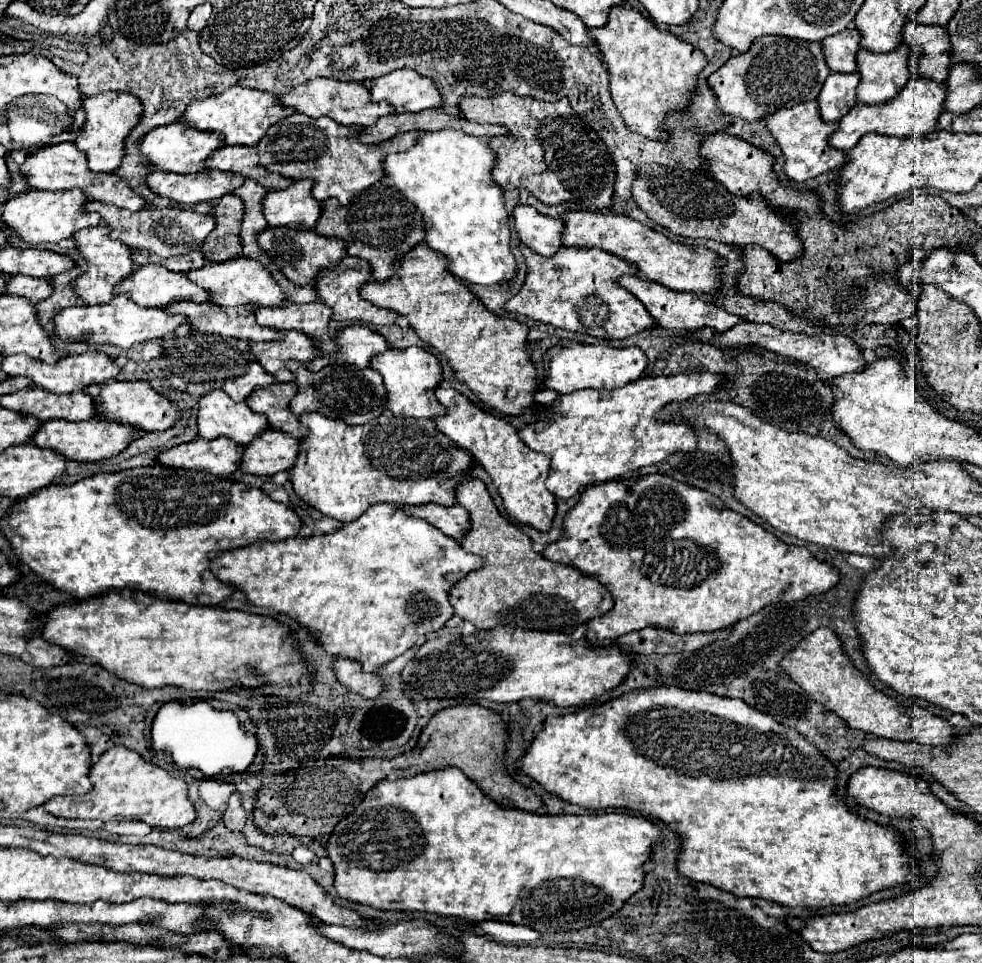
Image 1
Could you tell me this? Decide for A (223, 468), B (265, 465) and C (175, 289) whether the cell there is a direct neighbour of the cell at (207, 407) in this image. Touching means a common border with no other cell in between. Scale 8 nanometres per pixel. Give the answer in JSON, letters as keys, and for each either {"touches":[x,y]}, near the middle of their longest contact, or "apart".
{"A":{"touches":[223,436]},"B":{"touches":[256,437]},"C":"apart"}

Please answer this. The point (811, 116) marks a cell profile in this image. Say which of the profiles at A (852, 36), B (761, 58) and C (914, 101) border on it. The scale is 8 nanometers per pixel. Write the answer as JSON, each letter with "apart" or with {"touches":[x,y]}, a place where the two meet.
{"A":"apart","B":{"touches":[791,106]},"C":{"touches":[830,143]}}

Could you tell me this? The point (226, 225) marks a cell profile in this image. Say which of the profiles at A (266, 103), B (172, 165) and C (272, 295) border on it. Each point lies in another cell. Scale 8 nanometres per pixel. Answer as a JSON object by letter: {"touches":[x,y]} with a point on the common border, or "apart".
{"A":"apart","B":"apart","C":{"touches":[225,260]}}

